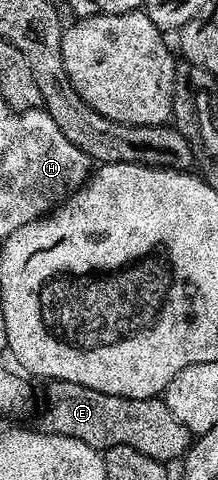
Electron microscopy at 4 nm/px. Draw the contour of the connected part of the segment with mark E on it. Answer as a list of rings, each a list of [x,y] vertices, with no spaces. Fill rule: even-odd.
[[[53,380],[46,385],[47,405],[43,408],[42,427],[60,436],[77,438],[89,446],[106,450],[113,446],[133,446],[141,454],[164,462],[178,461],[193,443],[193,433],[177,422],[163,398],[125,398],[105,394],[77,382]]]

